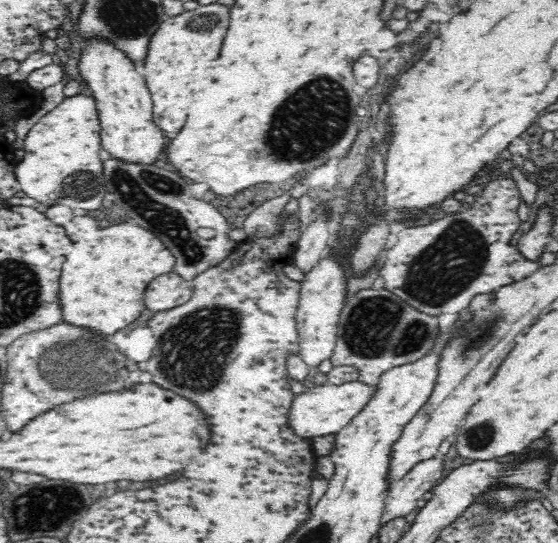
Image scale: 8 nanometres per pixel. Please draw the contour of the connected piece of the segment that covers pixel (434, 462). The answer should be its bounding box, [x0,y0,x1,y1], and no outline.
[380,455,444,525]

